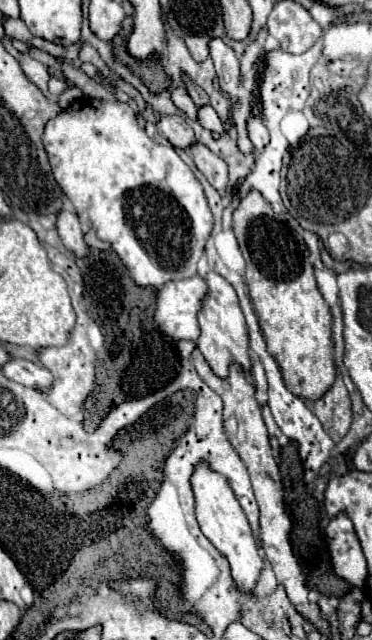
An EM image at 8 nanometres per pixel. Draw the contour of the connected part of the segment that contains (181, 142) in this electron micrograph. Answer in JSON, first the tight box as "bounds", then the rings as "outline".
{"bounds":[156,115,196,149],"outline":[[[160,115],[156,121],[156,127],[158,127],[158,133],[166,137],[174,147],[188,149],[196,141],[194,131],[180,115]]]}

